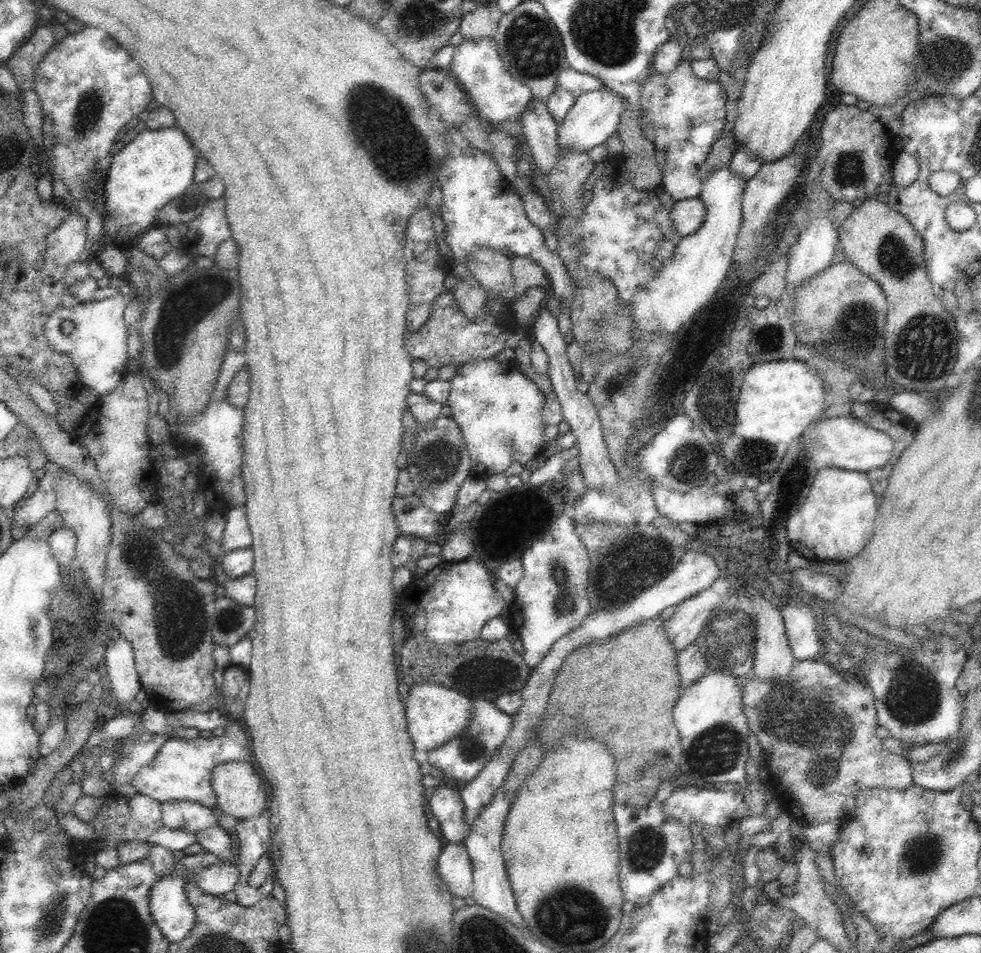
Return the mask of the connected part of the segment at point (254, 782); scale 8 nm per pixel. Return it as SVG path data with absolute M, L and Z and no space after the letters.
M245 760L222 762L211 772L211 787L217 807L235 820L260 814L267 806L262 778Z

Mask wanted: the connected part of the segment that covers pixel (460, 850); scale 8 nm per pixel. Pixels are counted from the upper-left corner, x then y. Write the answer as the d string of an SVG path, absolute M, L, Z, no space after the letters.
M464 841L444 846L437 862L437 869L442 882L453 896L469 902L473 891L473 866Z

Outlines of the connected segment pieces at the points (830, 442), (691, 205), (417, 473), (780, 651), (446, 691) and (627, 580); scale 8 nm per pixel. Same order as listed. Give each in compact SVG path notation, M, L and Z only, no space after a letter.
M851 413L845 416L826 418L816 423L808 432L803 448L816 466L842 468L858 472L872 472L888 464L893 453L893 440L881 430L876 430L862 422L862 418Z
M700 197L675 201L671 208L671 221L680 238L696 232L706 216L706 207Z
M438 416L436 420L419 426L414 432L416 438L404 440L407 455L407 469L412 477L415 495L429 510L450 515L454 512L460 488L471 474L471 457L465 448L465 440L460 427L452 417Z
M762 594L752 598L752 606L757 627L752 673L762 680L784 678L795 660L786 637L783 614Z
M430 680L414 682L408 692L405 709L407 731L414 749L427 753L454 738L460 730L464 730L472 716L472 702L464 694Z
M577 524L576 531L590 558L587 595L591 610L618 608L630 602L642 588L655 585L672 571L686 549L672 546L662 538L658 525Z

